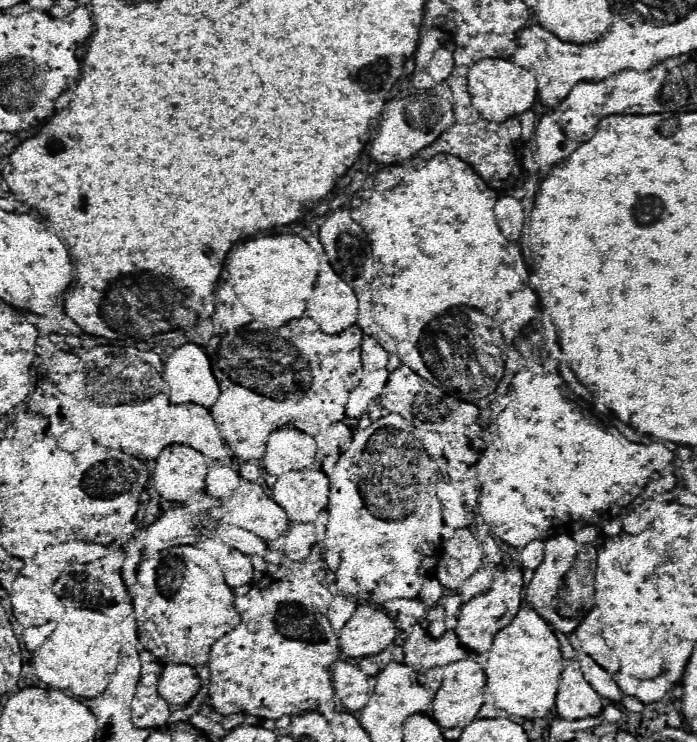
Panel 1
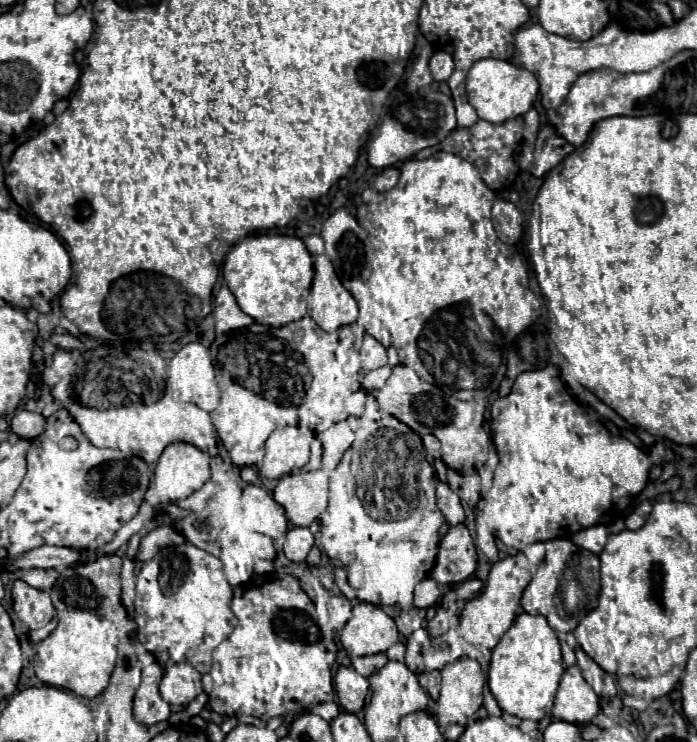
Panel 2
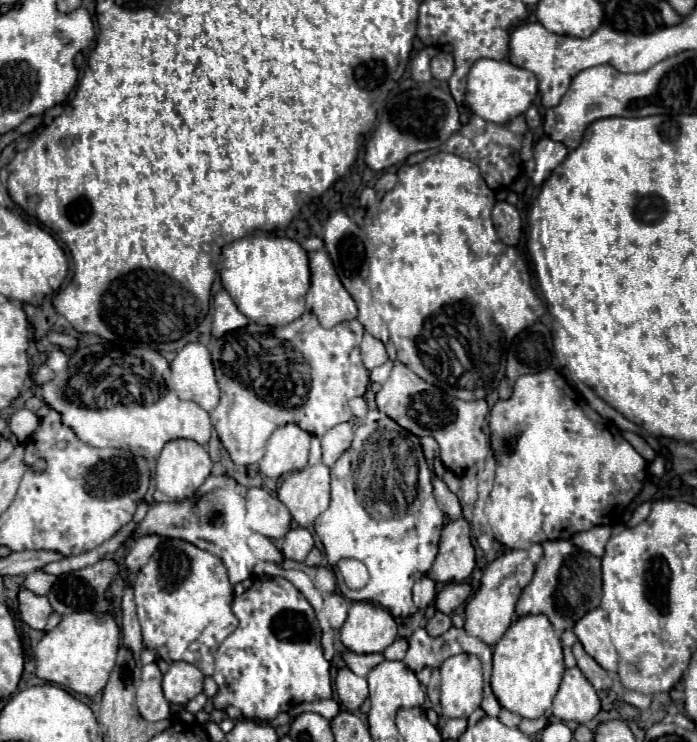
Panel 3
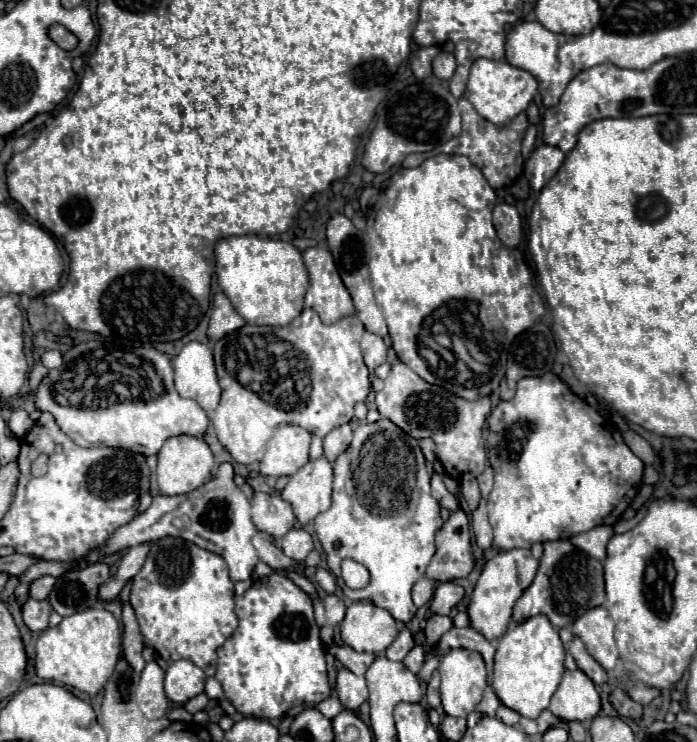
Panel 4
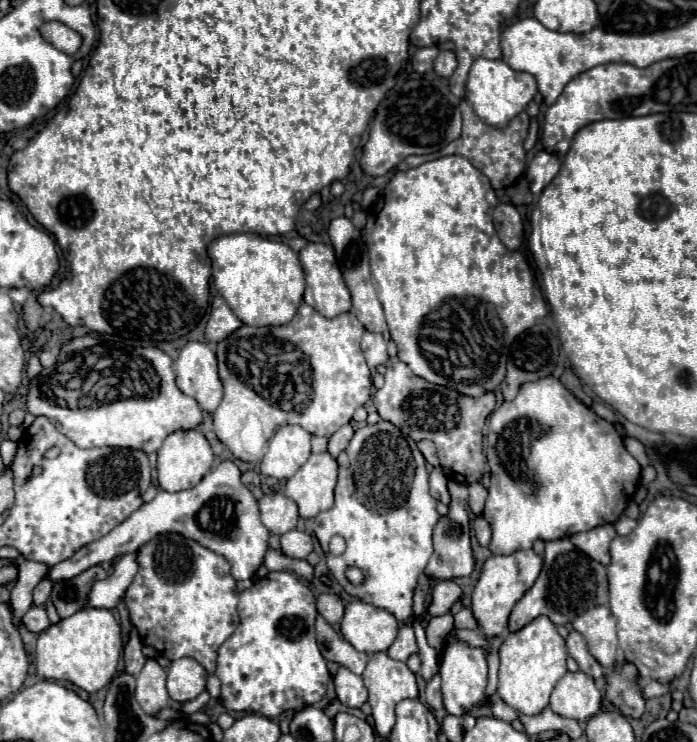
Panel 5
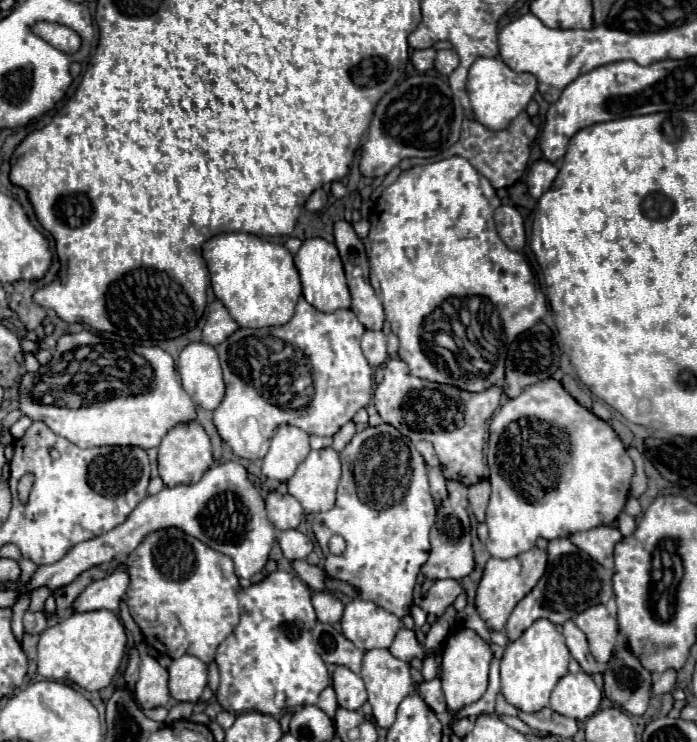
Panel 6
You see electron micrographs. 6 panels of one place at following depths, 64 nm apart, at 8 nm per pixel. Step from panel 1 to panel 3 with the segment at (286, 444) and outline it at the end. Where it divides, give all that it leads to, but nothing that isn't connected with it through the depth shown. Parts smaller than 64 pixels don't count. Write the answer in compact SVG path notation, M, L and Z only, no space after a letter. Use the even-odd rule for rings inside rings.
M296 424L280 426L266 444L266 454L260 460L260 474L280 478L282 474L300 470L308 464L310 434Z

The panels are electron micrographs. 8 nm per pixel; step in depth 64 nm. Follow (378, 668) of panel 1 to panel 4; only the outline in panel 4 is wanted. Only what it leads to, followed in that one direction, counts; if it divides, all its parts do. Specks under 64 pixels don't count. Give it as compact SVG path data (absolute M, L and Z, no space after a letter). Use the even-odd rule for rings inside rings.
M332 646L332 654L348 668L352 670L356 676L364 676L368 666L372 664L372 660L376 660L374 654L366 654L366 652L354 652L350 646Z

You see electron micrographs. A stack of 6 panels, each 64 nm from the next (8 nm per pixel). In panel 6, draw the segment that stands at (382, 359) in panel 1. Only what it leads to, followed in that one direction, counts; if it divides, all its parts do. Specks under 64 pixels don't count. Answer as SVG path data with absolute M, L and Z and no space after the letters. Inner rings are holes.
M366 330L364 336L362 336L362 352L364 352L364 356L366 356L366 360L372 368L382 366L388 360L386 336L382 332Z

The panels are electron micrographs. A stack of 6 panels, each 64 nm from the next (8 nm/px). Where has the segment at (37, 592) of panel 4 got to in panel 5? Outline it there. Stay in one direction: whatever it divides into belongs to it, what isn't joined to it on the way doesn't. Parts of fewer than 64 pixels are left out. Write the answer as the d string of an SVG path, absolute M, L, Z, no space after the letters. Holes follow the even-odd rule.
M42 578L40 584L34 588L34 604L42 606L48 600L50 592L52 592L52 580L50 578Z

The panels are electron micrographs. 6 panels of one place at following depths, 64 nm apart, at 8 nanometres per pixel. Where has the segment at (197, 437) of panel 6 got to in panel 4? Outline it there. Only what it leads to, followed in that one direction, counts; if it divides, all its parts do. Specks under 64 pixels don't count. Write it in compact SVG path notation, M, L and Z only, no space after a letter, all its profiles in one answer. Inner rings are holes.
M194 436L168 438L162 450L158 452L158 470L156 470L158 488L166 496L178 496L184 492L192 492L200 488L200 484L204 484L208 476L212 476L212 468L214 468L214 456L204 440L194 438Z

